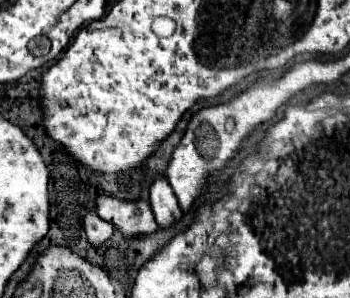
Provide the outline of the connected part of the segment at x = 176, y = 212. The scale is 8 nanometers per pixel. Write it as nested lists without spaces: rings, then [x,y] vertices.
[[[158,175],[150,187],[150,205],[160,227],[168,227],[182,217],[182,209],[166,175]]]

